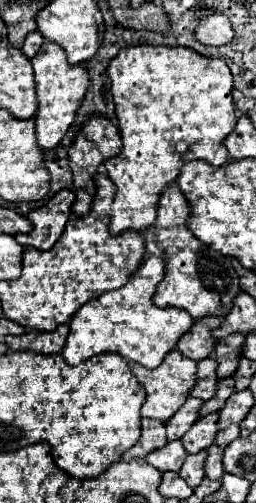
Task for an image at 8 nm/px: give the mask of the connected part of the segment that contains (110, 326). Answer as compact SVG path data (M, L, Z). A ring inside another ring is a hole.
M148 257L124 287L108 291L82 305L70 321L70 333L62 351L66 363L78 365L100 353L120 353L124 359L136 361L148 369L158 367L166 353L170 353L180 337L194 325L194 319L184 309L162 309L154 305L152 297L158 281L162 281L162 273L162 259Z

